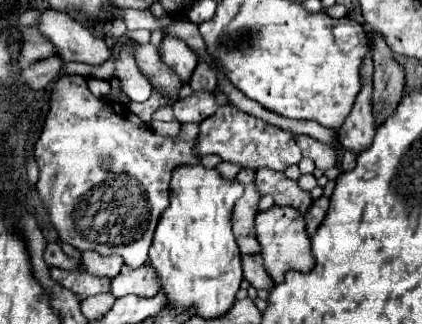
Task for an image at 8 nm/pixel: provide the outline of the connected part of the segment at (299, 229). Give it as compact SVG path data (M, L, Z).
M274 206L266 212L260 212L256 216L256 236L262 246L262 258L266 264L266 270L270 272L274 284L280 284L284 280L284 274L288 270L298 272L310 272L314 268L314 254L310 248L310 236L306 234L306 220L302 212L294 208Z

